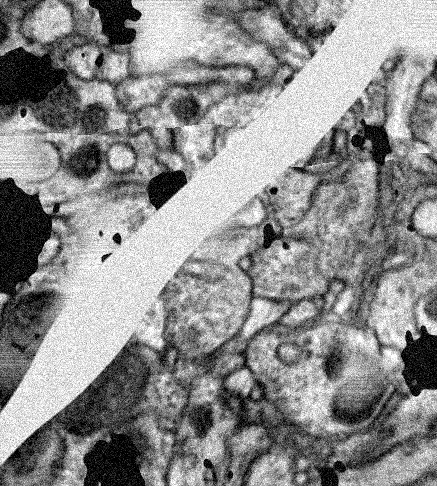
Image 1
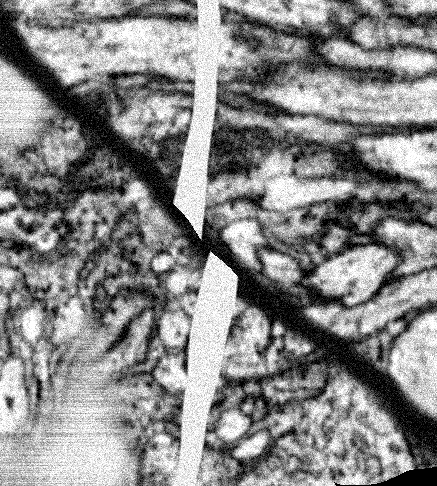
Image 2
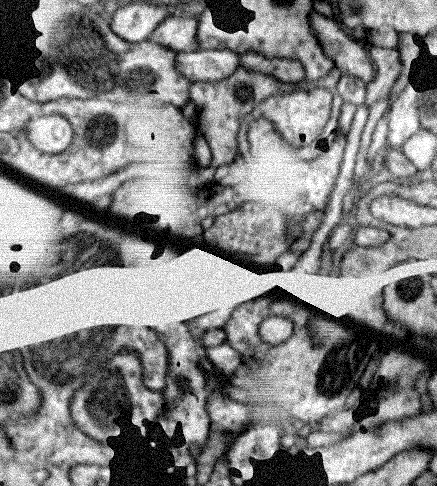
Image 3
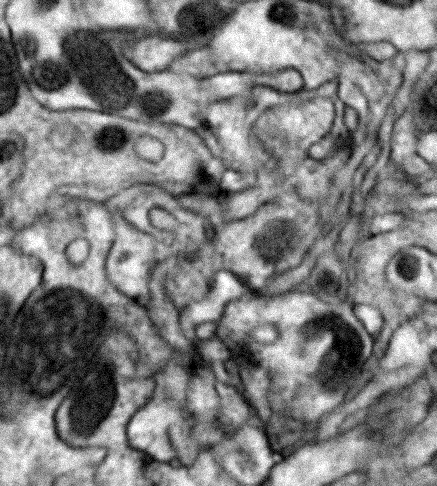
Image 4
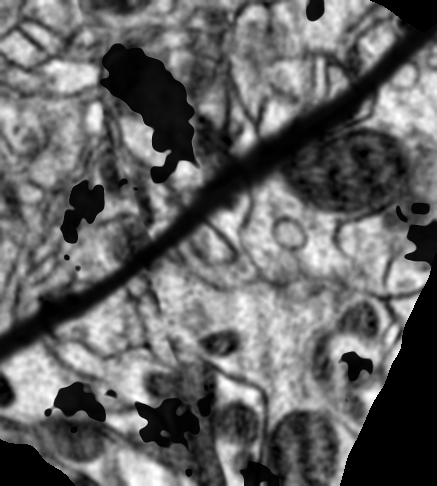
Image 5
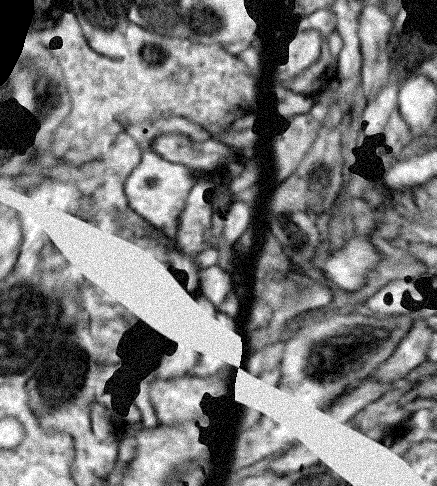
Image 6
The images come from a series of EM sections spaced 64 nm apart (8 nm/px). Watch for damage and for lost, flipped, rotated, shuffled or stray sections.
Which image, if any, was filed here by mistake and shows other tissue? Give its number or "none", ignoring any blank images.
2

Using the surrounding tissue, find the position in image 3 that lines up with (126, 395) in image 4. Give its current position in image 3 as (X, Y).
(144, 404)

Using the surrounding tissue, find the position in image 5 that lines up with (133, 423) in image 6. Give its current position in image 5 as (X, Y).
(335, 65)

